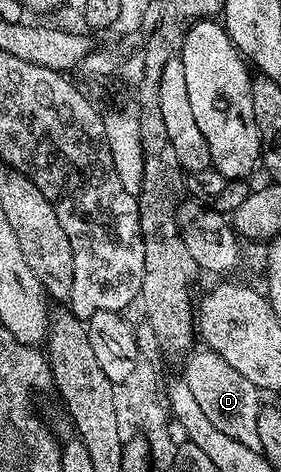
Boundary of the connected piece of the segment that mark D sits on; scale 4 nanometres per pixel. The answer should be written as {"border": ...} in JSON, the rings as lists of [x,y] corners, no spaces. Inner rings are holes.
{"border":[[[207,347],[201,350],[201,353],[193,352],[193,357],[185,363],[182,380],[190,387],[190,392],[194,394],[198,407],[202,407],[206,419],[210,419],[210,423],[214,423],[222,435],[230,435],[230,439],[238,439],[238,443],[260,450],[262,439],[258,439],[258,415],[262,408],[261,390],[250,383],[246,375],[238,375],[238,371],[234,371],[234,367],[230,367],[222,355],[213,353]]]}

